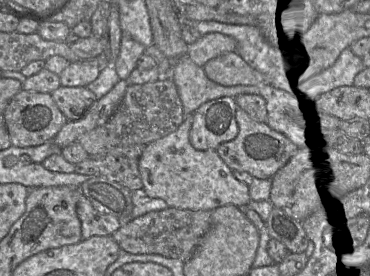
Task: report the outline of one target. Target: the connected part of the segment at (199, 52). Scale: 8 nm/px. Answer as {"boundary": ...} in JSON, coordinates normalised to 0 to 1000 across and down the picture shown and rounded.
{"boundary":[[[586,116],[543,127],[524,156],[508,159],[505,203],[535,239],[614,188],[638,188],[641,149]]]}

